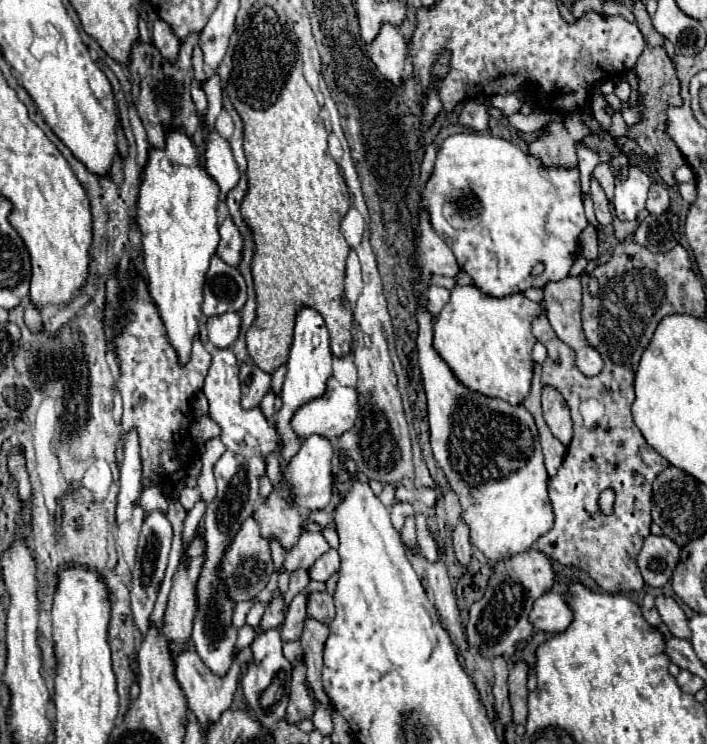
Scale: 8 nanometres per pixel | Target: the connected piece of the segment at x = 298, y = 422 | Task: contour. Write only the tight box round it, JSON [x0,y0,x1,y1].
[291,377,359,439]

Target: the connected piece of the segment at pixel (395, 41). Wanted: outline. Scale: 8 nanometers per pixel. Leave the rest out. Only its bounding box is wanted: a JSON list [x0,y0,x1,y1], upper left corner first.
[371,25,407,87]

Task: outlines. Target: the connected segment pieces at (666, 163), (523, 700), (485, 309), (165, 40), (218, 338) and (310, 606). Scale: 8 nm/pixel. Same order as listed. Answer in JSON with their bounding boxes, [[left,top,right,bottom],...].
[[609,1,685,187],[509,661,529,723],[433,285,543,405],[151,19,179,61],[207,313,241,349],[307,591,335,623]]

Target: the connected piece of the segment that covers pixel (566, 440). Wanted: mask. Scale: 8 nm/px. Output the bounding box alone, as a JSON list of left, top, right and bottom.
[543,387,573,445]

